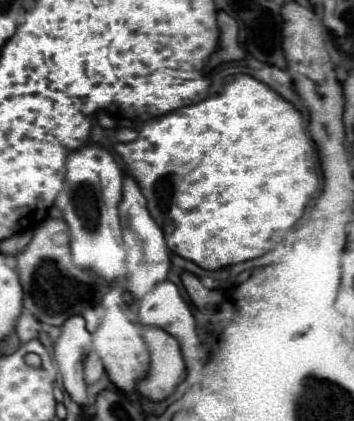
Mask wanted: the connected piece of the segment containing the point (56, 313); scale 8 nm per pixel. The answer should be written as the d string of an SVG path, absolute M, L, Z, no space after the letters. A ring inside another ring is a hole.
M47 219L43 221L31 243L27 245L27 249L17 255L17 273L19 273L19 281L21 281L21 287L23 287L23 307L33 313L41 323L47 323L47 325L63 325L69 317L73 315L81 315L85 307L91 307L91 305L99 305L105 291L111 287L115 287L115 283L107 285L103 279L99 277L89 277L93 281L83 281L81 277L73 277L73 273L67 273L59 259L61 255L57 257L55 249L67 249L67 241L65 241L65 235L67 235L67 225L61 221L61 219ZM99 285L101 285L101 291L99 291Z

